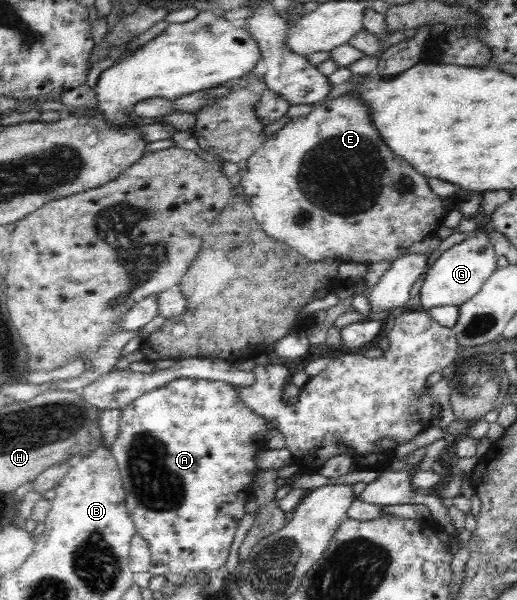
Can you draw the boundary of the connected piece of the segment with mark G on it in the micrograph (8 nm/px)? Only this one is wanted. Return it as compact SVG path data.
M485 234L468 235L452 241L448 248L443 248L435 255L424 270L425 277L419 290L419 310L428 310L444 305L460 306L480 290L485 280L497 270L497 255Z

